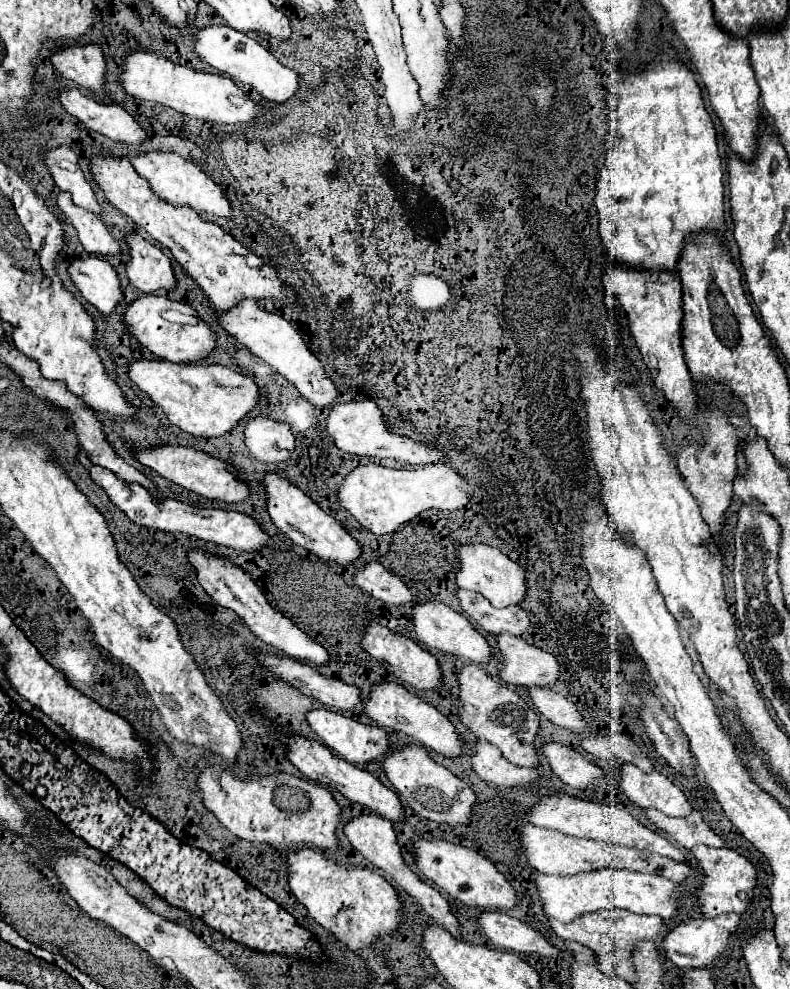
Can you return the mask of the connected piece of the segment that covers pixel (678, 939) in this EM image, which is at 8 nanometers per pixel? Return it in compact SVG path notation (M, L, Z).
M719 915L715 919L691 919L685 923L679 923L675 929L671 929L671 933L665 937L663 947L667 957L681 969L697 969L697 967L709 967L709 963L713 963L713 959L717 959L717 955L721 955L721 951L725 951L729 939L737 933L739 927L739 915Z

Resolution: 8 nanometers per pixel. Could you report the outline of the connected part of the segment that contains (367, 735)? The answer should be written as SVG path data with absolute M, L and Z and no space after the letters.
M317 709L317 711L309 711L307 713L307 723L311 725L311 729L317 733L317 737L335 753L339 753L345 761L353 763L353 765L363 765L367 761L373 761L385 753L389 753L389 737L385 733L385 729L375 727L375 725L363 725L351 717L339 715L335 711L329 709Z

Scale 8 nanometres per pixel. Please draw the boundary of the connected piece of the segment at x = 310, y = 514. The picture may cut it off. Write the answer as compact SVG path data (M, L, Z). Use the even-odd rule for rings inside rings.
M267 473L265 475L265 487L267 487L267 511L273 519L273 523L299 547L305 547L307 551L315 553L321 559L333 561L337 565L353 565L359 555L363 553L363 547L351 533L347 533L339 521L335 521L331 515L321 511L317 503L313 503L301 489L291 485L285 477Z

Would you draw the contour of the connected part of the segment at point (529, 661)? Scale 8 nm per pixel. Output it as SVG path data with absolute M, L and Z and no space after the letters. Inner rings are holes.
M509 633L499 635L497 645L503 655L501 677L505 683L527 687L549 687L557 683L561 667L551 653Z

